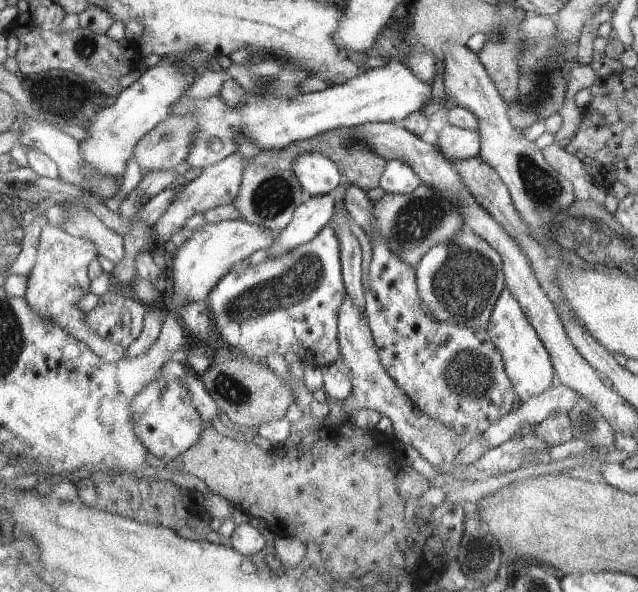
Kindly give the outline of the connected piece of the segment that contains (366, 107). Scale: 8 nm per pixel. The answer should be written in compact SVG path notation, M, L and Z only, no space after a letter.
M393 59L386 66L372 68L365 74L348 80L346 83L330 85L319 92L301 93L292 98L288 96L255 95L249 99L250 101L256 101L256 103L266 101L268 105L264 105L264 107L239 107L232 108L233 110L231 110L231 107L218 107L220 103L222 105L226 103L222 98L208 98L204 101L206 107L202 107L202 98L186 98L181 99L175 105L173 114L185 116L187 113L194 113L194 119L200 123L201 131L200 137L196 139L187 161L191 167L207 168L226 159L231 153L238 153L238 132L241 132L249 140L248 142L255 144L259 152L276 151L284 147L290 147L290 143L294 143L294 141L316 137L316 135L326 133L326 131L336 129L336 127L360 127L378 122L401 124L408 115L422 110L431 95L432 84L426 83L425 80L418 77L402 61Z

